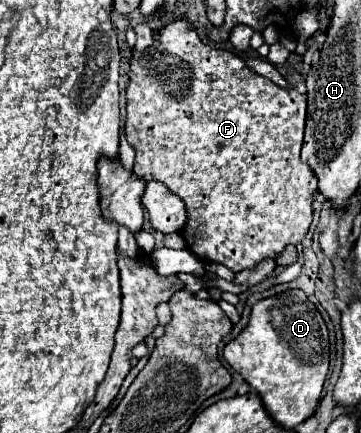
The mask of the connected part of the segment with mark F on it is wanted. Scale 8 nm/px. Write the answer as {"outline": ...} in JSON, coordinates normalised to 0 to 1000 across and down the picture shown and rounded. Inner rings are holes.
{"outline":[[[485,46],[463,60],[446,60],[435,79],[440,88],[424,92],[424,102],[407,115],[396,120],[368,115],[363,129],[357,199],[352,199],[352,323],[380,356],[368,393],[380,397],[380,406],[402,411],[407,420],[413,416],[452,420],[474,443],[485,443],[512,467],[518,517],[507,522],[501,545],[518,564],[518,577],[529,577],[540,591],[551,591],[568,605],[623,610],[651,628],[706,619],[706,610],[717,610],[729,591],[767,591],[784,582],[795,564],[828,564],[845,550],[867,508],[861,439],[856,439],[856,425],[867,416],[867,393],[828,365],[839,337],[845,277],[850,277],[850,226],[834,222],[817,203],[773,203],[751,185],[717,176],[657,125],[612,111],[584,111],[579,102],[557,97],[540,65],[518,46]]]}

